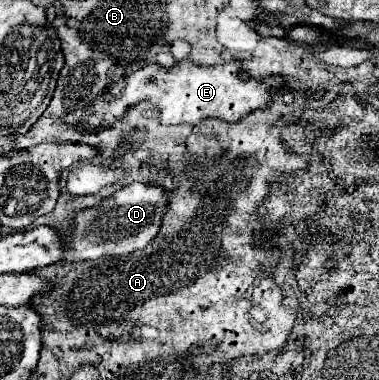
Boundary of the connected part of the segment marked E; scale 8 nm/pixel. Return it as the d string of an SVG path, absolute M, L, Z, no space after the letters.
M177 61L175 67L161 65L145 65L143 69L129 73L123 81L109 87L107 95L97 97L87 111L75 111L65 115L65 123L83 127L93 131L97 127L107 127L115 119L119 119L127 107L137 105L139 101L149 101L151 105L161 107L161 123L177 125L177 123L201 123L205 117L219 117L225 121L237 121L253 109L265 109L271 103L271 91L281 87L279 77L271 77L267 81L241 81L239 79L239 63L225 63L213 67L199 67L189 61Z

